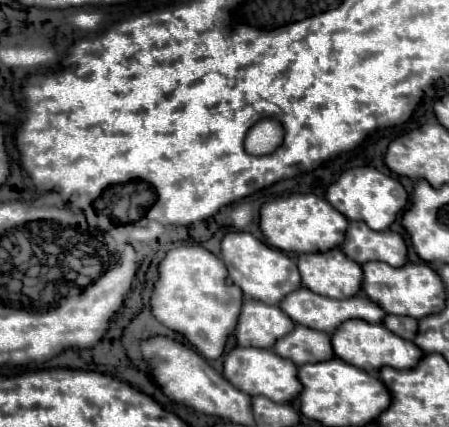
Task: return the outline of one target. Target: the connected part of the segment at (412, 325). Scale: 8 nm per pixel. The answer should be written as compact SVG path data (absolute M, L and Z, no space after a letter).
M386 315L382 323L384 323L384 327L386 327L386 329L390 329L392 333L396 333L398 337L408 339L408 341L412 341L412 339L414 339L416 329L418 329L418 321L416 321L416 319L412 319L412 317Z

